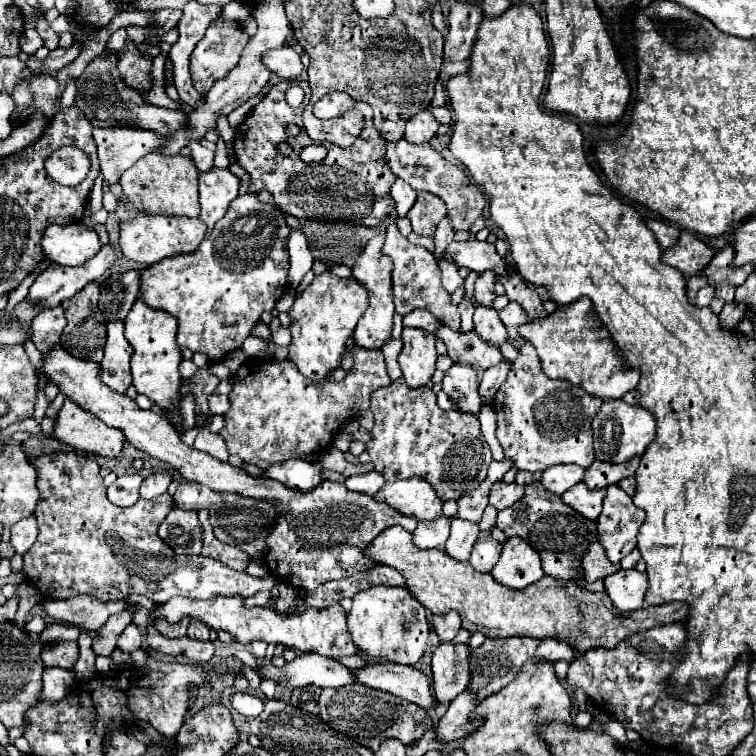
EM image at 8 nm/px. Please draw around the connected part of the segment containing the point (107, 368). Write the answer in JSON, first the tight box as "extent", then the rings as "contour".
{"extent":[100,320,132,392],"contour":[[[110,320],[108,338],[104,344],[104,362],[100,364],[100,376],[102,382],[108,384],[112,390],[126,392],[126,388],[132,384],[130,356],[132,356],[132,346],[124,336],[124,322]]]}

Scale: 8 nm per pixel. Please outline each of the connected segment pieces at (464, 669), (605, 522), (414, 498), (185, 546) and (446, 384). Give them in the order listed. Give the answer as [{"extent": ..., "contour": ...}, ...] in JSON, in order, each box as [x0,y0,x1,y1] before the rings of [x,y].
[{"extent":[432,642,470,704],"contour":[[[442,642],[432,654],[434,694],[448,704],[470,684],[470,646],[456,642]]]},{"extent":[598,484,644,562],"contour":[[[616,484],[606,488],[604,508],[598,516],[598,542],[604,546],[610,562],[620,562],[636,548],[636,536],[644,522],[644,510],[632,504],[632,498]]]},{"extent":[374,478,444,520],"contour":[[[424,478],[388,482],[376,492],[374,498],[388,502],[398,512],[406,516],[416,516],[420,520],[436,520],[442,514],[444,506],[436,490],[432,490],[432,486]]]},{"extent":[158,506,202,554],"contour":[[[172,506],[158,530],[160,538],[176,554],[200,554],[202,552],[202,526],[198,512]]]},{"extent":[442,364,482,414],"contour":[[[452,364],[444,372],[442,390],[458,402],[462,412],[478,414],[482,402],[478,396],[478,374],[472,370],[472,366],[466,364]]]}]

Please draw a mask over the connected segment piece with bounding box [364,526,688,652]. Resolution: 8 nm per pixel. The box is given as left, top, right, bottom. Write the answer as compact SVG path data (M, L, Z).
M390 526L382 534L378 534L374 542L368 544L364 556L374 560L376 564L386 564L398 570L404 576L410 594L430 614L456 610L462 620L468 622L468 626L464 626L466 630L484 632L490 638L530 636L544 640L550 636L562 636L580 652L586 652L598 646L610 648L628 638L628 634L670 622L686 622L688 618L686 602L670 602L634 610L630 614L616 614L606 594L594 594L574 582L556 582L548 576L528 586L528 590L512 590L498 584L492 574L482 574L468 562L454 560L444 552L444 548L416 548L412 542L412 534L402 526Z

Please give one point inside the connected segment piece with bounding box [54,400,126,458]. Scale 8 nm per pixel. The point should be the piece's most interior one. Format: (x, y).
(84, 431)

